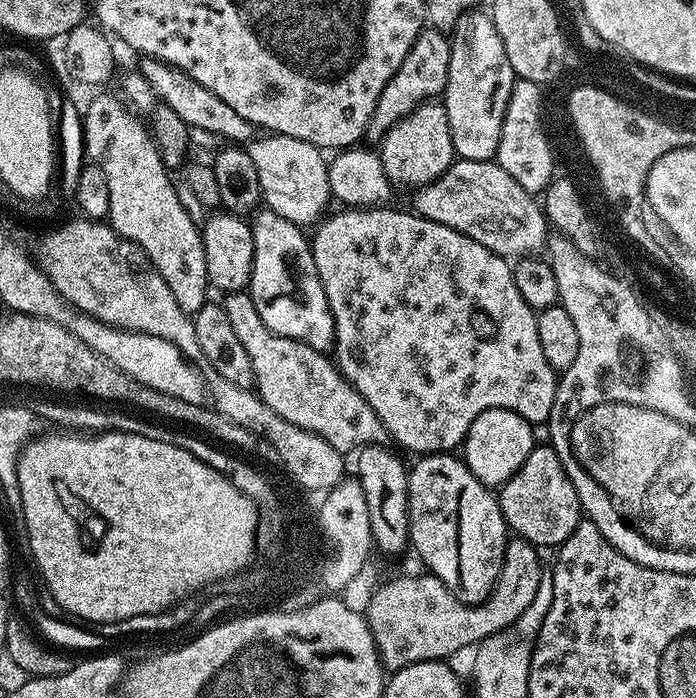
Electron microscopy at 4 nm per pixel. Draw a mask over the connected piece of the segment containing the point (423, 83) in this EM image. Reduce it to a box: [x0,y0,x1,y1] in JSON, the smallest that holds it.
[366,26,451,141]

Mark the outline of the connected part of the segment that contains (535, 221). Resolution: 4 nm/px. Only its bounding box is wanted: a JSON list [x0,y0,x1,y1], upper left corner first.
[415,159,550,258]

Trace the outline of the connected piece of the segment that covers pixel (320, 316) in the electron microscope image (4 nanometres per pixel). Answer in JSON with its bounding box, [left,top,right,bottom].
[248,208,336,353]

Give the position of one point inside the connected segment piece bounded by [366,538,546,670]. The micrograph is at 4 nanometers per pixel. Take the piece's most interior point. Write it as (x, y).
(415, 619)

